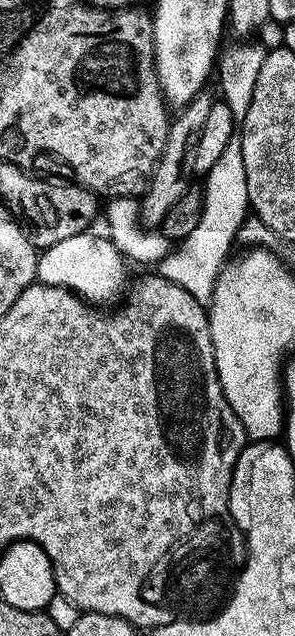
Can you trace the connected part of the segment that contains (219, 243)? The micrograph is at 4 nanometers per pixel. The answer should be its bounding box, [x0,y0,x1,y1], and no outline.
[157,136,249,303]

